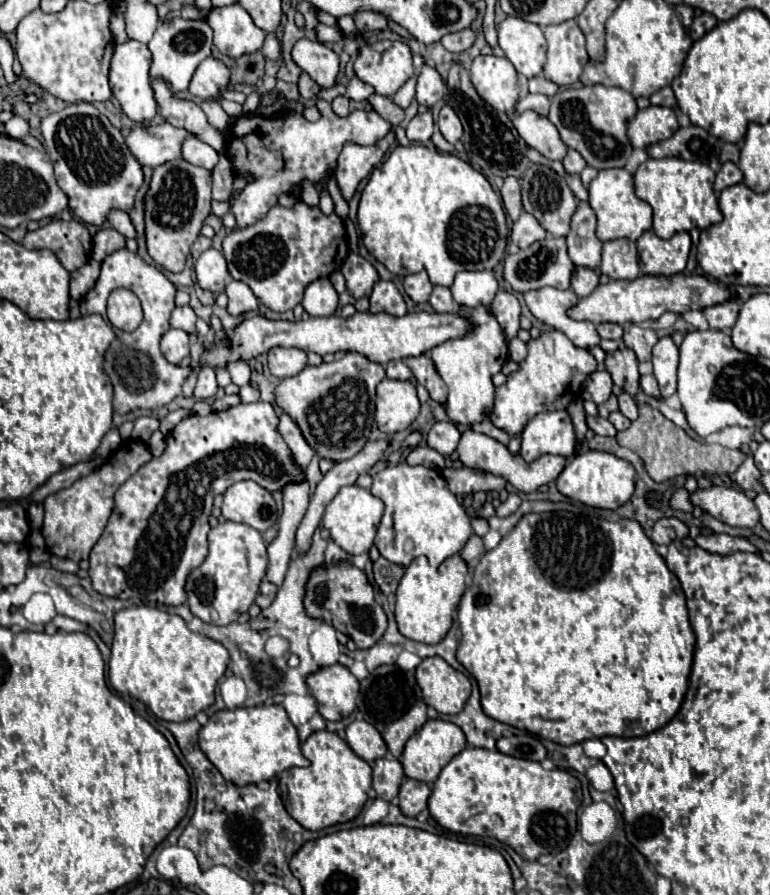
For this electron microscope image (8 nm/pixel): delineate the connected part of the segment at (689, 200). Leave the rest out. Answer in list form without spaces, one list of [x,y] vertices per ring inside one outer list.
[[[648,158],[642,162],[634,174],[636,196],[648,202],[654,210],[654,234],[660,238],[670,238],[672,234],[692,228],[708,228],[722,222],[722,212],[712,190],[714,170],[702,162],[686,162],[680,158]]]

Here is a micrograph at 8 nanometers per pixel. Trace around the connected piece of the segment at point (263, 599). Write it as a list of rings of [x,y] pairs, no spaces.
[[[264,580],[264,582],[262,582],[262,586],[260,586],[260,592],[258,592],[256,604],[258,604],[260,608],[268,608],[268,606],[274,602],[276,592],[278,592],[278,588],[276,588],[274,584],[270,584],[268,580]]]

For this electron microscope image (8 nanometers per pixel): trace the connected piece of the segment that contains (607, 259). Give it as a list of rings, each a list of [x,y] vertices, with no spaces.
[[[628,238],[604,242],[600,270],[610,280],[634,280],[634,278],[638,278],[640,264],[638,264],[636,244],[630,242]]]

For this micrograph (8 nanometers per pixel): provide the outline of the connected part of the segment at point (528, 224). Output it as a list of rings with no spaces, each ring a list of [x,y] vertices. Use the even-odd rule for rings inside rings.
[[[522,212],[518,222],[512,224],[512,230],[510,230],[510,240],[512,244],[516,244],[518,248],[528,248],[532,242],[538,242],[538,240],[544,240],[546,238],[546,230],[538,224],[538,220],[528,214],[528,212]]]

